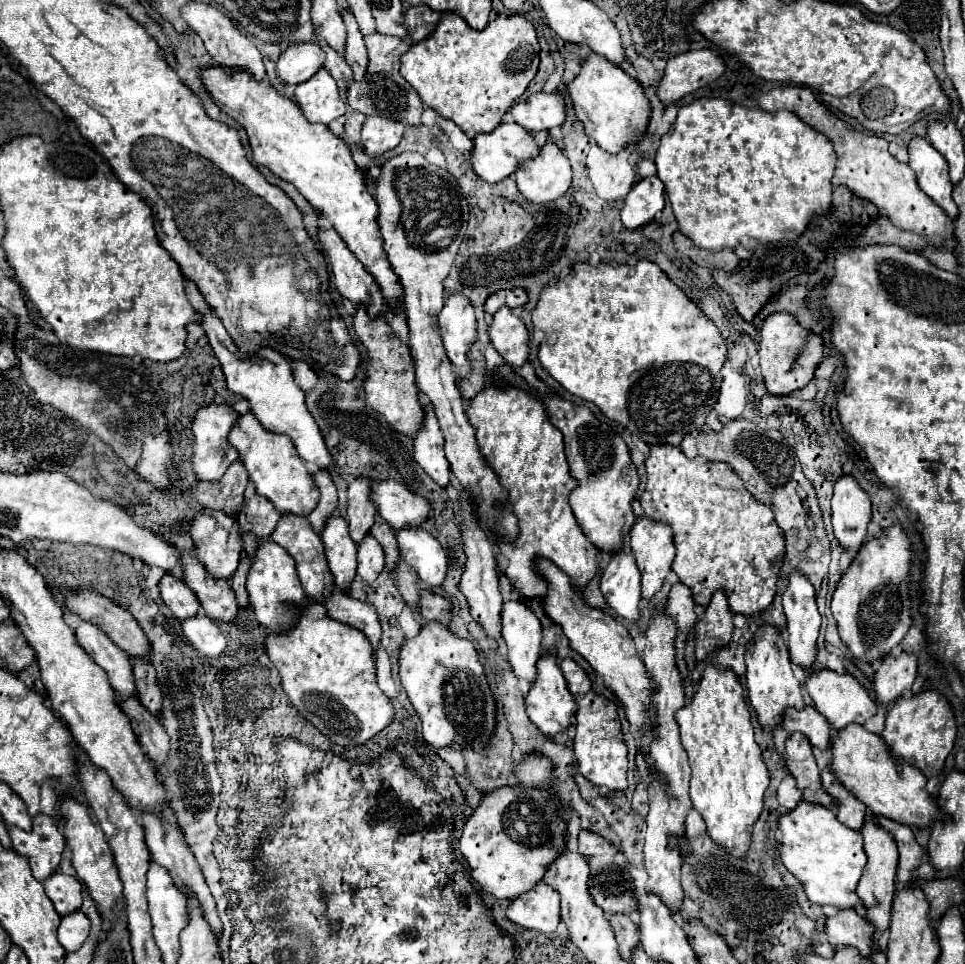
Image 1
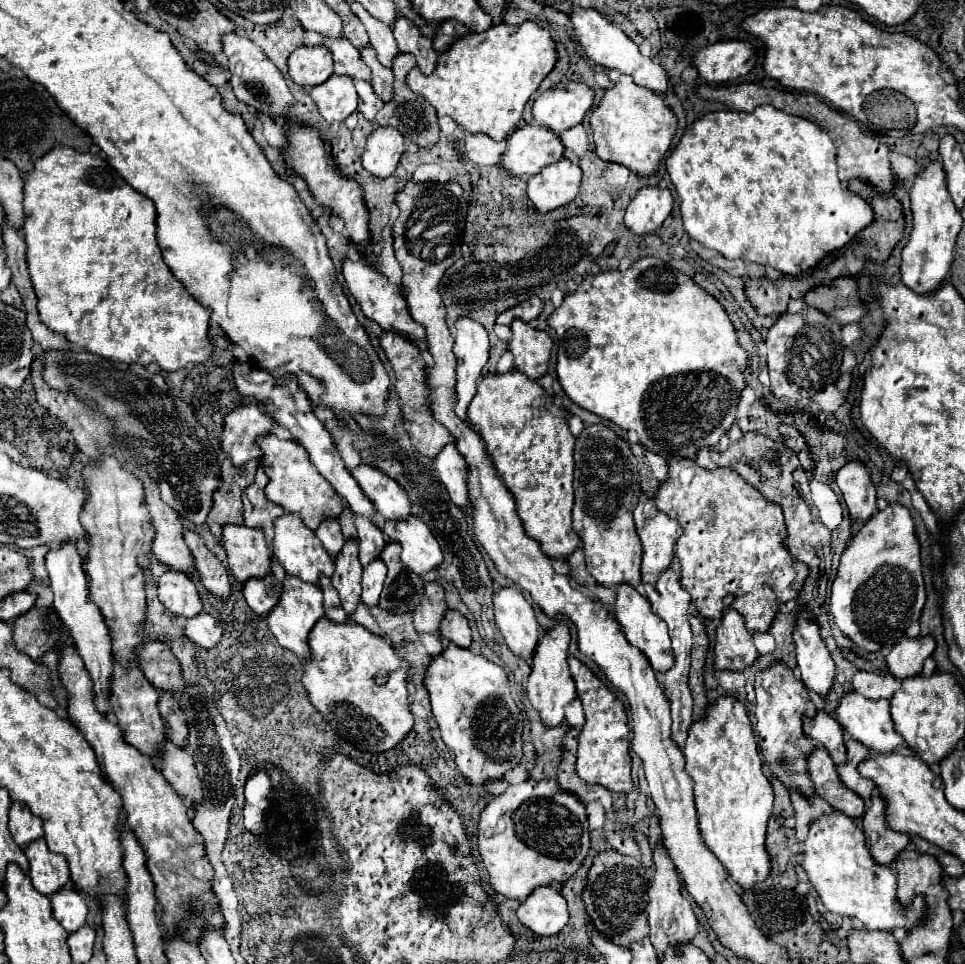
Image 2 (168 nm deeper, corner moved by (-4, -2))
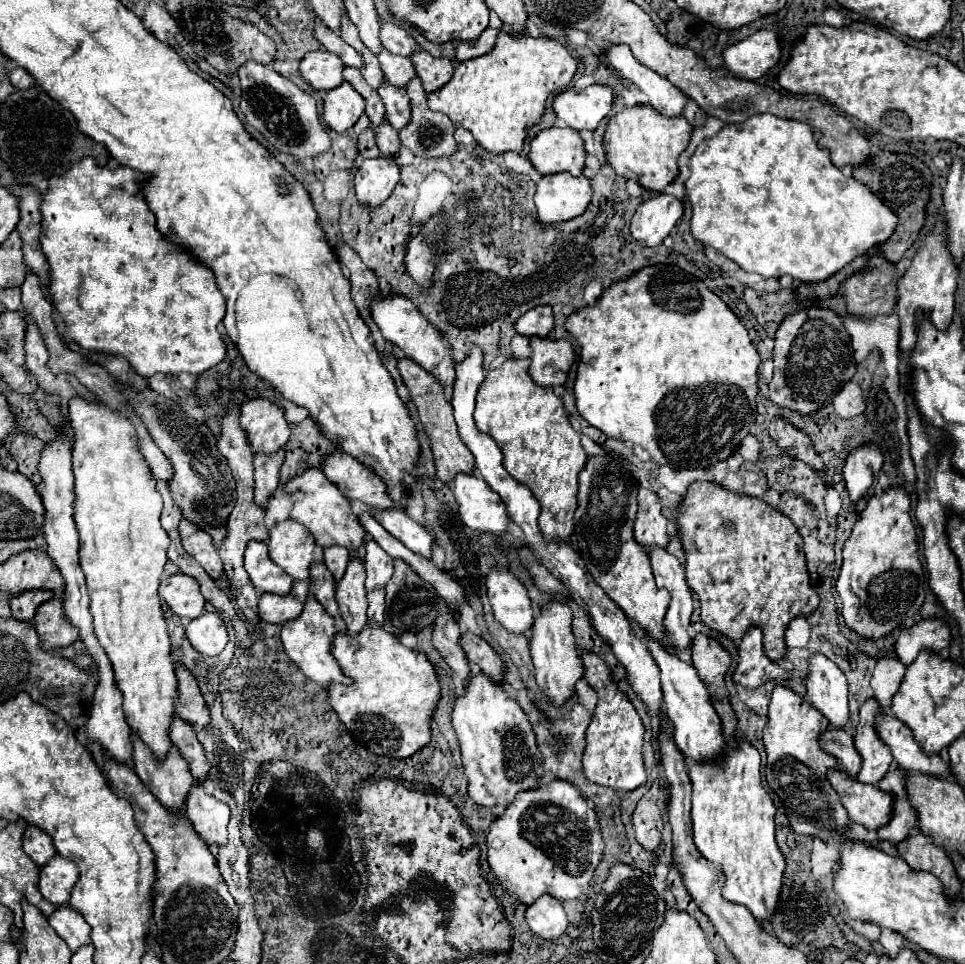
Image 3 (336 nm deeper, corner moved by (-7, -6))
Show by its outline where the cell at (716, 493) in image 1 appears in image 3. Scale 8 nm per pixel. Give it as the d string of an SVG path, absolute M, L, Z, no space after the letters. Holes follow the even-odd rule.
M695 481L693 485L689 485L683 503L677 509L677 523L687 557L687 585L699 597L701 621L709 629L733 641L745 635L739 645L739 663L737 671L733 673L733 679L743 687L761 687L771 679L771 667L779 667L775 663L785 657L785 629L789 621L795 617L809 617L819 605L819 595L809 581L803 539L797 533L797 527L793 525L793 521L789 521L785 515L781 515L767 503L755 497L739 497L729 489L723 489L721 485L709 481Z

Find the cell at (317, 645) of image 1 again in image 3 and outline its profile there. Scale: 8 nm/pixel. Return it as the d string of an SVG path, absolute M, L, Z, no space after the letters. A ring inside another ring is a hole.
M367 625L355 637L341 631L333 641L333 655L355 683L329 687L329 703L357 743L375 755L401 759L429 745L431 717L441 697L441 687L435 667L423 651L409 649L395 635Z

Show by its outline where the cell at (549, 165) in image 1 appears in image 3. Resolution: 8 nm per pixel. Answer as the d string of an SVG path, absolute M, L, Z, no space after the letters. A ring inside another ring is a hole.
M569 173L543 175L541 181L537 183L537 193L535 193L535 205L537 205L539 219L541 219L543 223L547 223L547 225L575 219L575 217L583 215L585 209L589 207L591 193L593 193L591 183L589 183L589 179L583 177L583 175L579 175L579 177L573 177L573 175L569 175Z

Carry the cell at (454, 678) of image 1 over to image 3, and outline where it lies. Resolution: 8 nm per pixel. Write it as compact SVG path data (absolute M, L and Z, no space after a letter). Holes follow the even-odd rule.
M483 673L469 679L469 687L453 707L453 727L461 745L465 775L469 779L469 797L483 807L513 803L519 791L535 789L543 775L535 733L523 709L507 691L485 679Z

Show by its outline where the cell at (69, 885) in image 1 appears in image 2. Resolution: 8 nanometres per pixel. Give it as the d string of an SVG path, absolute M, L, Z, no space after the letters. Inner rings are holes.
M62 887L54 895L50 895L50 901L52 901L54 917L60 921L60 925L68 933L76 931L78 927L82 927L86 923L88 907L86 907L84 897L78 891Z

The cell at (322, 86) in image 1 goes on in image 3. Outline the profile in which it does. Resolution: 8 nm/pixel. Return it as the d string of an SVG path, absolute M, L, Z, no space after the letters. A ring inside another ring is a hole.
M347 81L341 83L337 89L327 91L327 95L325 95L323 121L325 121L333 131L337 131L337 133L343 133L343 131L351 129L351 127L357 123L357 119L363 115L363 111L365 111L365 99L363 99Z

